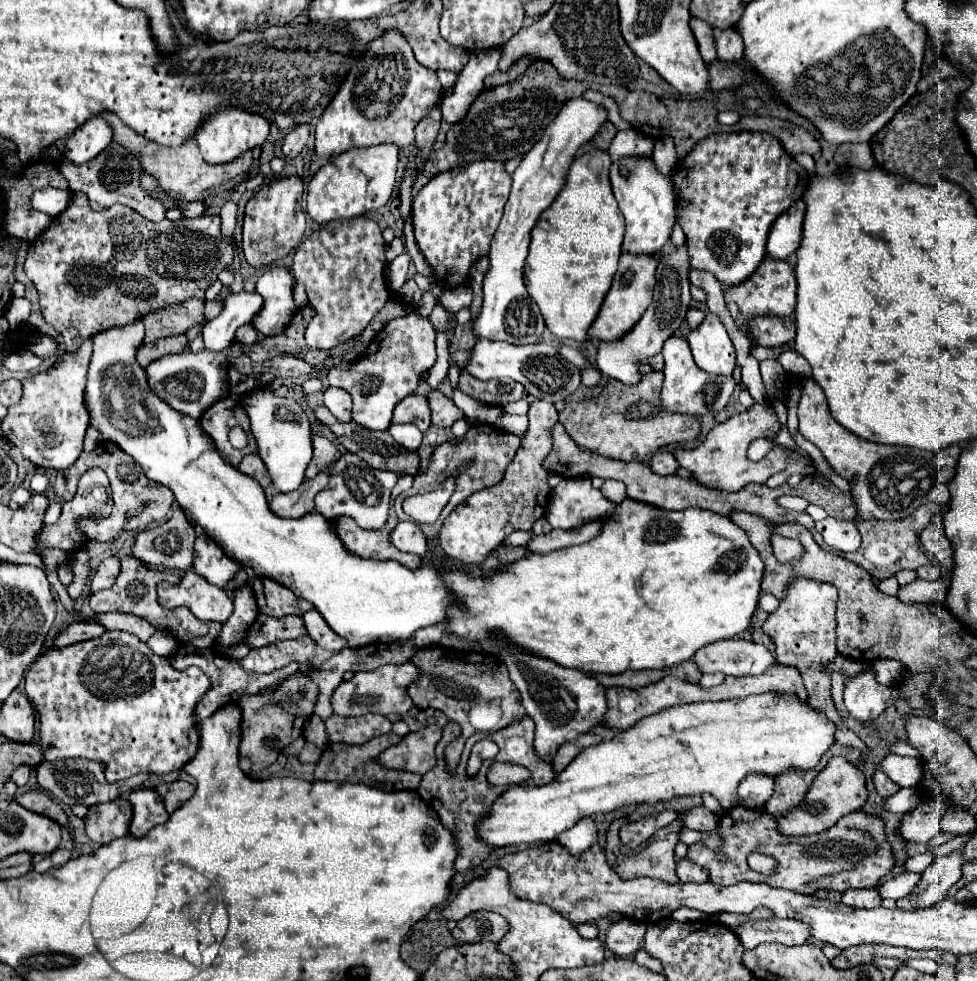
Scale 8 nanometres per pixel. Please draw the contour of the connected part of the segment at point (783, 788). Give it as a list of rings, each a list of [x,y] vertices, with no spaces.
[[[811,769],[811,771],[789,771],[783,773],[781,777],[777,777],[775,781],[775,793],[769,799],[769,805],[765,805],[765,811],[771,817],[781,817],[785,815],[789,809],[801,805],[801,801],[805,799],[813,779],[821,773],[821,769]]]

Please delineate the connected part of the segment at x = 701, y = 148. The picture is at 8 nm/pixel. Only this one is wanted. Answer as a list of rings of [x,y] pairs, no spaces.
[[[717,133],[701,139],[683,159],[677,161],[673,173],[677,197],[677,219],[687,239],[687,253],[693,269],[713,273],[723,287],[745,281],[765,259],[767,235],[773,221],[803,197],[809,187],[809,173],[785,153],[781,143],[769,133]]]

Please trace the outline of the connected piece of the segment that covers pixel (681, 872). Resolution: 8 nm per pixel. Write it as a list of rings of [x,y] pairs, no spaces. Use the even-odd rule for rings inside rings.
[[[683,859],[677,863],[677,877],[683,881],[683,883],[701,883],[701,881],[707,881],[707,871],[701,869],[699,865],[693,865],[689,863],[689,859]]]

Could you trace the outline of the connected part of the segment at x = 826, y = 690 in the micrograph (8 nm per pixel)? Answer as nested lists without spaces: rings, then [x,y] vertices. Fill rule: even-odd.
[[[793,581],[787,597],[781,601],[781,605],[769,613],[767,621],[763,623],[763,633],[769,635],[775,643],[775,659],[785,665],[793,665],[801,671],[805,687],[809,689],[809,705],[813,705],[819,711],[825,711],[825,715],[837,723],[837,741],[849,747],[857,747],[861,753],[869,753],[867,745],[841,721],[835,705],[831,703],[831,673],[825,671],[825,665],[837,657],[835,649],[835,603],[837,603],[837,589],[825,583],[815,581]]]

